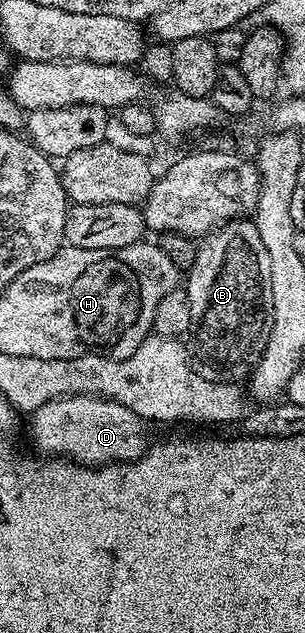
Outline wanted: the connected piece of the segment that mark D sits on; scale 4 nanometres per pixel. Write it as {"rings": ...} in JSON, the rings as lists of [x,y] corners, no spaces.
{"rings":[[[70,394],[67,398],[58,398],[52,402],[41,404],[41,408],[37,408],[31,415],[31,442],[36,446],[38,453],[43,456],[66,456],[68,459],[74,460],[81,466],[106,466],[117,462],[135,462],[141,455],[147,451],[149,439],[147,439],[148,423],[144,419],[137,416],[137,412],[133,412],[129,408],[125,408],[125,404],[117,404],[112,398],[96,398],[93,394]]]}

